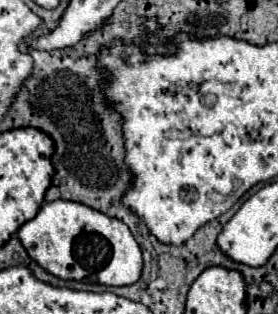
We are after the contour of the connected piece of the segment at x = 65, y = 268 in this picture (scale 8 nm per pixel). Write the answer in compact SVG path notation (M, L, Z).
M44 202L36 218L20 226L18 238L32 260L36 260L46 272L64 280L128 286L142 274L142 250L130 228L122 220L110 218L80 202Z

